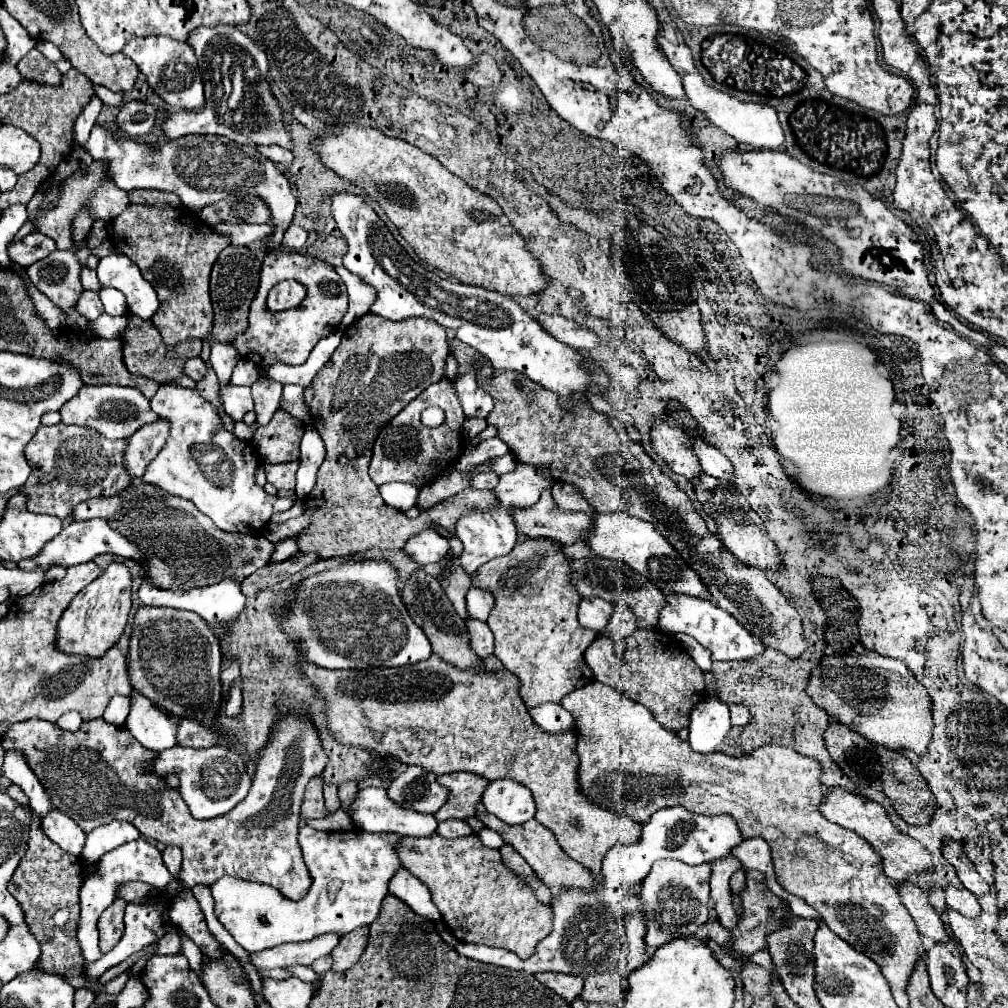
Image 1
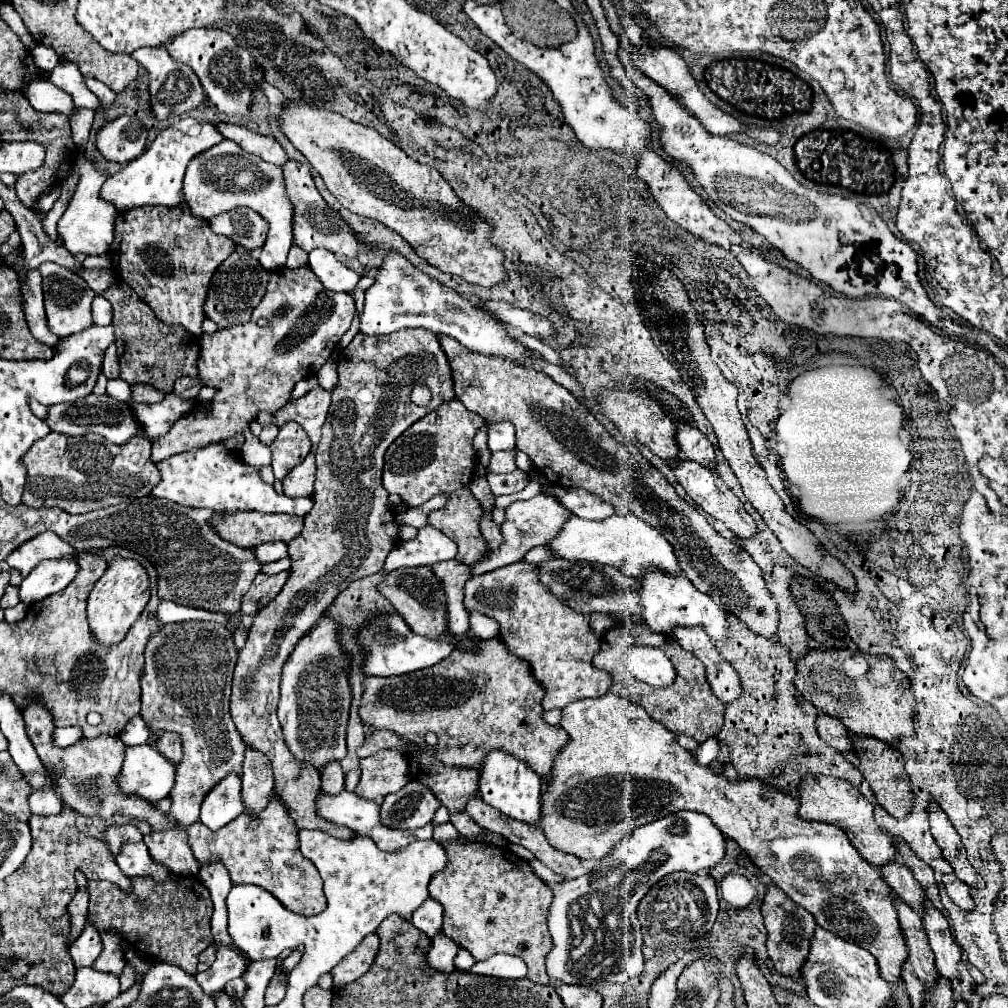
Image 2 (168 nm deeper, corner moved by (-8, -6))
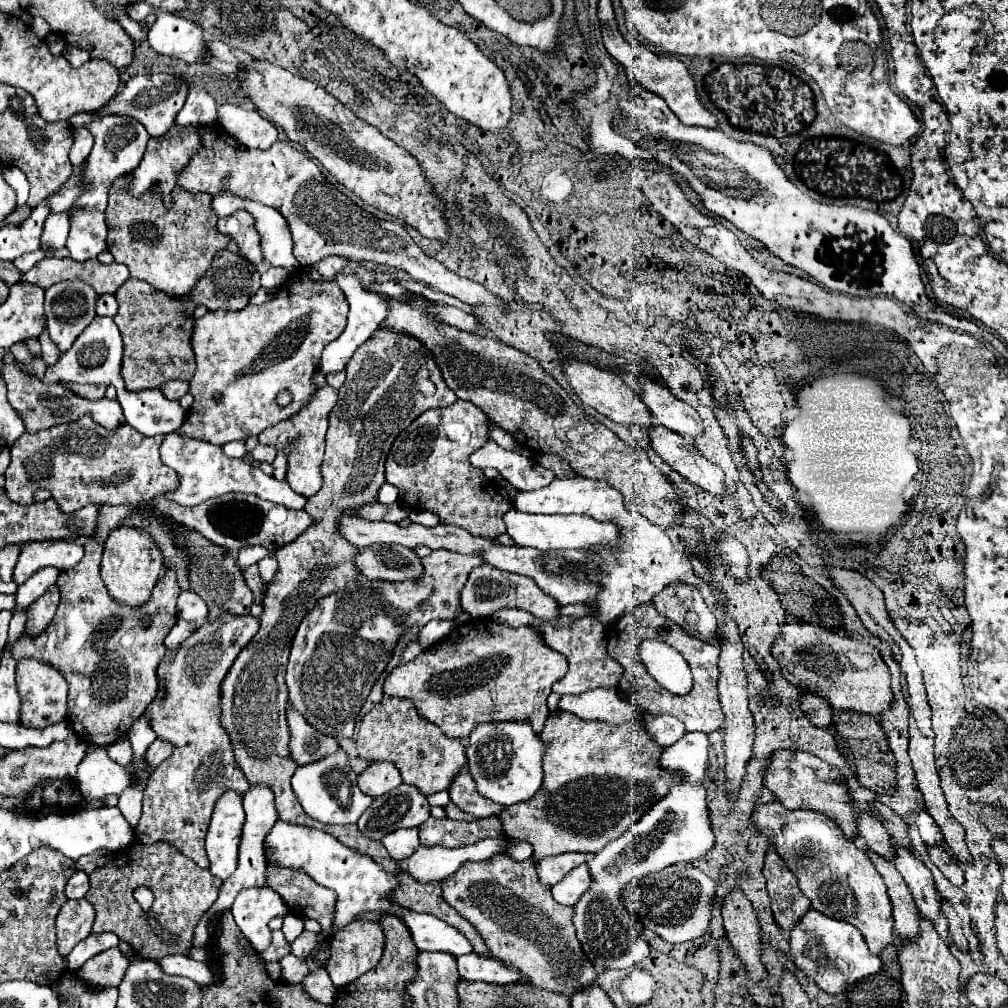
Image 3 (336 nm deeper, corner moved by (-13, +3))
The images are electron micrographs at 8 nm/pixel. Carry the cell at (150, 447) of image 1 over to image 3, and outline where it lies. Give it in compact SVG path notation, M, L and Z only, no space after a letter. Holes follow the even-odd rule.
M303 271L293 275L293 287L283 285L265 305L247 305L241 311L207 311L205 317L195 321L191 339L197 369L189 381L189 393L195 397L195 401L177 433L203 439L213 445L225 445L235 439L259 435L265 427L291 417L317 391L317 387L311 383L311 375L319 367L325 345L343 333L347 313L349 301L335 281L311 281ZM281 391L291 393L291 403L285 407L277 403L277 395ZM215 393L221 393L221 399L215 399Z

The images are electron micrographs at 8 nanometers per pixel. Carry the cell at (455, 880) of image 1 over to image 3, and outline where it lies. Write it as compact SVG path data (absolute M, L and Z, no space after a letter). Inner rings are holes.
M495 853L485 861L467 861L455 875L439 881L439 885L443 891L443 899L481 933L489 953L495 959L521 969L533 985L549 987L549 991L557 991L571 997L575 991L581 991L583 987L595 981L597 973L591 963L583 959L583 951L575 937L575 927L571 923L573 907L565 907L553 901L551 891L543 887L537 875L533 859L515 861L507 853Z

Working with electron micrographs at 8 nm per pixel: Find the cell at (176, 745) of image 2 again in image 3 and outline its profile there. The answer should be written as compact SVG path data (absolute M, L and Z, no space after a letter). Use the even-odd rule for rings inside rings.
M155 739L149 749L147 749L147 761L151 767L157 767L159 763L163 763L165 759L169 759L175 751L175 745L169 743L169 741L163 741L163 739Z

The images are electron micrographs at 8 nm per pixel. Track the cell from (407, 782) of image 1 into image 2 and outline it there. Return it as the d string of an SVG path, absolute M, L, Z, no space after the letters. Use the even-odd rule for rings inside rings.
M412 780L396 794L384 798L380 804L380 820L388 828L414 830L426 826L438 806L440 802L436 796L426 786L422 786L422 782Z

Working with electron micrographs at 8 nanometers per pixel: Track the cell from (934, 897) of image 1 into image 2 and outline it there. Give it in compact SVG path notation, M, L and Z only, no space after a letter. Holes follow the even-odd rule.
M892 836L892 840L894 840L894 846L896 846L896 850L898 850L902 862L906 862L906 864L912 868L914 878L916 878L924 888L926 888L926 886L932 886L932 884L936 882L932 868L930 868L926 862L922 862L922 860L910 850L910 846L906 846L906 842L898 840L896 836Z

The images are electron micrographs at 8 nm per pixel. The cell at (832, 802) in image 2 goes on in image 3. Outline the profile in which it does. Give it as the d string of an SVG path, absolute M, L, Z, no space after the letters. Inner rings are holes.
M779 751L775 759L771 761L767 775L765 775L765 787L775 793L775 797L787 807L787 809L811 809L819 811L827 817L831 817L839 829L849 837L855 839L859 829L857 829L857 803L851 797L847 789L847 781L843 773L837 767L829 767L821 759L817 759L811 753L803 751Z

